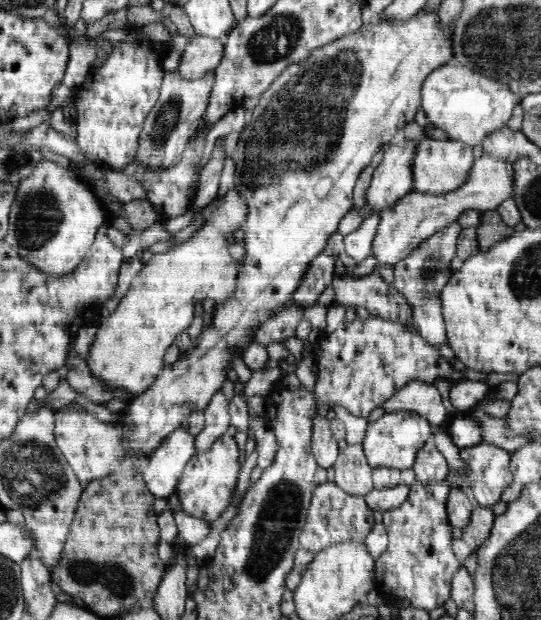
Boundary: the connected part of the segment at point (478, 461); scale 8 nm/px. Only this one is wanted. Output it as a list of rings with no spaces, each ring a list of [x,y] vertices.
[[[482,443],[471,447],[461,449],[461,458],[469,466],[469,475],[467,477],[458,477],[454,471],[450,471],[450,480],[454,481],[454,486],[468,493],[481,507],[493,509],[493,505],[501,500],[503,489],[513,479],[510,471],[511,455],[502,447]]]

